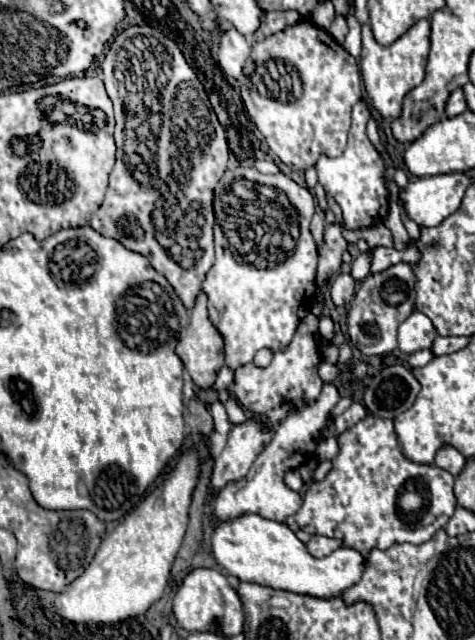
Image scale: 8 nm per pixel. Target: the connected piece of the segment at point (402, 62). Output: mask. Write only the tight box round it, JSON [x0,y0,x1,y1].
[360,19,430,119]

